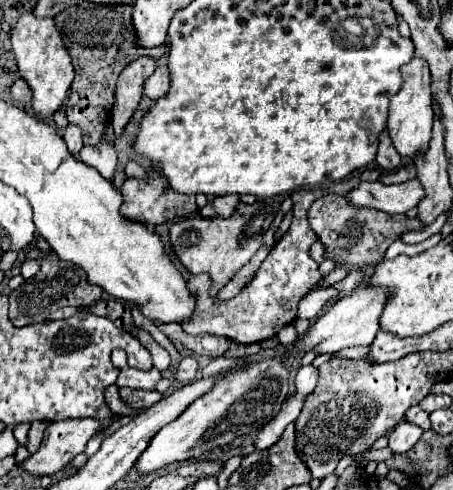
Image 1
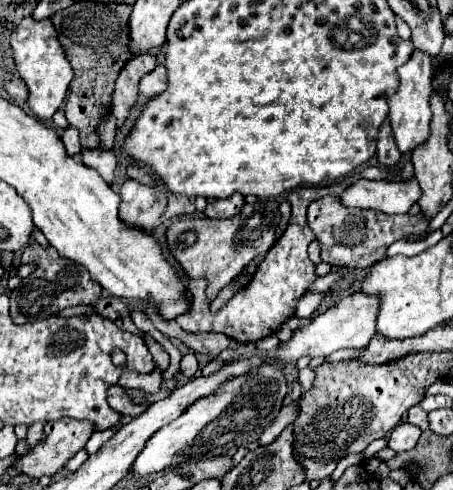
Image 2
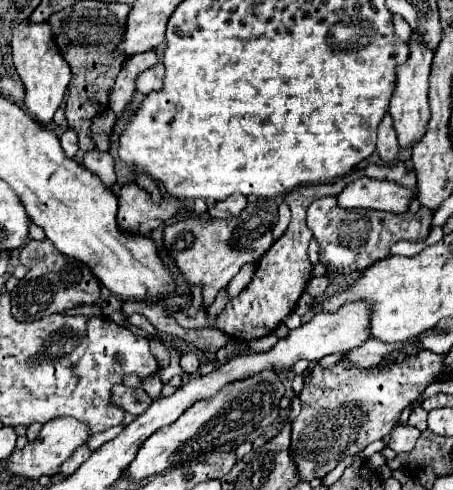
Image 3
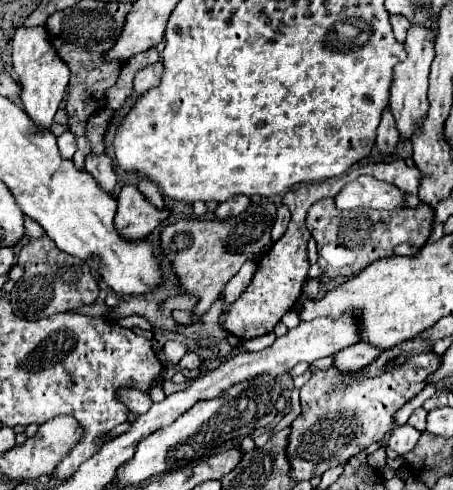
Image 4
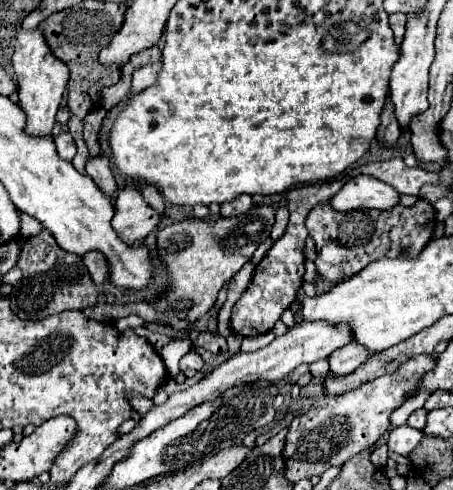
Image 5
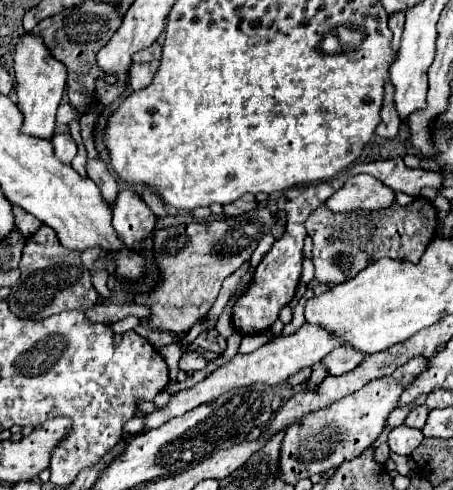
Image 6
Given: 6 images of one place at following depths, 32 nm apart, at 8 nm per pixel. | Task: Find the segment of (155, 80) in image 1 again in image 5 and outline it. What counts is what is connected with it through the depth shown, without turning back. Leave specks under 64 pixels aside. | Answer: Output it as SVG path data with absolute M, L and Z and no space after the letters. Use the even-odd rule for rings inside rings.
M152 62L148 66L136 68L136 72L132 74L132 92L136 94L136 92L142 92L148 86L152 86L156 76L158 76L158 72L160 72L160 66L162 66L160 62Z

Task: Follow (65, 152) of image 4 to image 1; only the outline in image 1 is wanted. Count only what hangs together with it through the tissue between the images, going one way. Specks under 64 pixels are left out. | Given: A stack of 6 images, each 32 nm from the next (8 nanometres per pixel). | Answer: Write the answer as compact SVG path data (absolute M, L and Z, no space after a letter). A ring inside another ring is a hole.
M68 124L68 128L64 130L64 136L62 138L64 138L64 142L66 142L66 146L68 146L68 150L72 154L78 154L80 152L80 148L82 148L82 132L80 132L78 126Z

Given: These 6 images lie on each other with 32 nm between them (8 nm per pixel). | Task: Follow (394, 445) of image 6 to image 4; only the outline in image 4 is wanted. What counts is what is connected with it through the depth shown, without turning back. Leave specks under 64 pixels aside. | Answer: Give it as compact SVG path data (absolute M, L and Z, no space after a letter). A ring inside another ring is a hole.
M408 424L404 426L396 426L392 432L390 432L390 438L388 438L388 448L392 448L394 452L398 454L406 454L410 452L416 442L420 440L420 432Z

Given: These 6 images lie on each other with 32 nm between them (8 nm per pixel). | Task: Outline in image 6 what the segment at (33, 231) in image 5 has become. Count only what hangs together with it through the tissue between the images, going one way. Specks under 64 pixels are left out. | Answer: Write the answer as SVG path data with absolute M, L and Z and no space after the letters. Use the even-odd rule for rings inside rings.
M11 203L13 212L15 215L15 222L18 229L25 234L25 236L30 237L38 228L41 226L41 222L35 218L33 215L27 213L19 206Z

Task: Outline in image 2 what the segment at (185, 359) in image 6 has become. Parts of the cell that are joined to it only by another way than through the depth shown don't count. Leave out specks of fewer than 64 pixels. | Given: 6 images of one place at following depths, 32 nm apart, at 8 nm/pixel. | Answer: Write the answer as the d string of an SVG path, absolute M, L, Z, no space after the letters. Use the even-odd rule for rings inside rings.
M190 352L190 354L186 354L186 356L182 356L180 368L182 368L182 374L184 374L186 378L196 376L196 372L198 372L198 360L196 360L196 356L194 356L192 352Z

